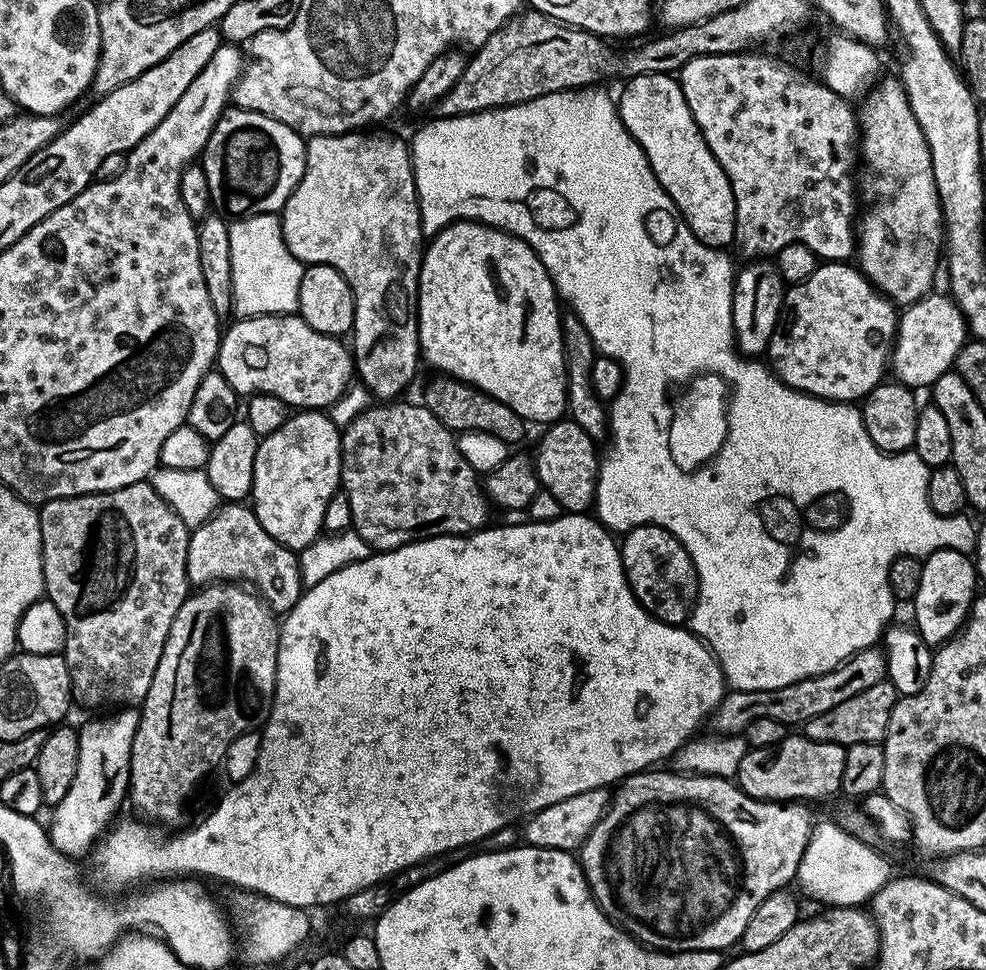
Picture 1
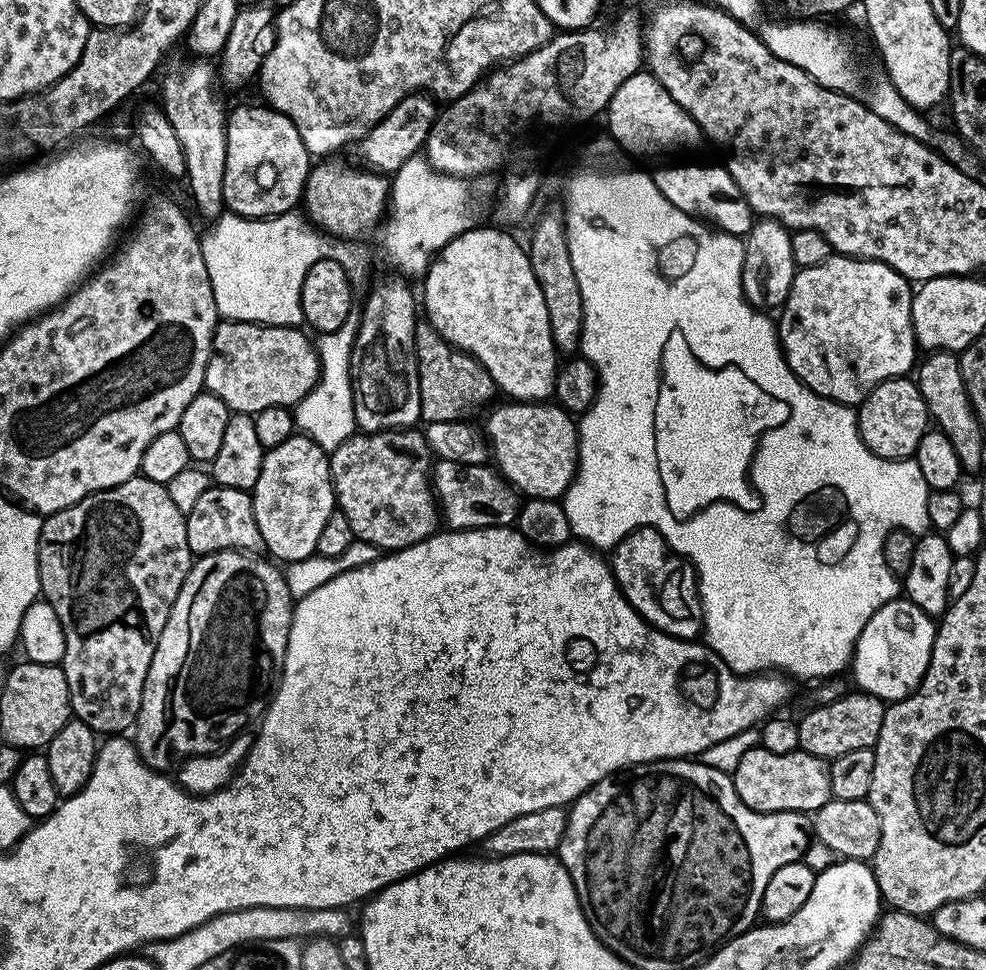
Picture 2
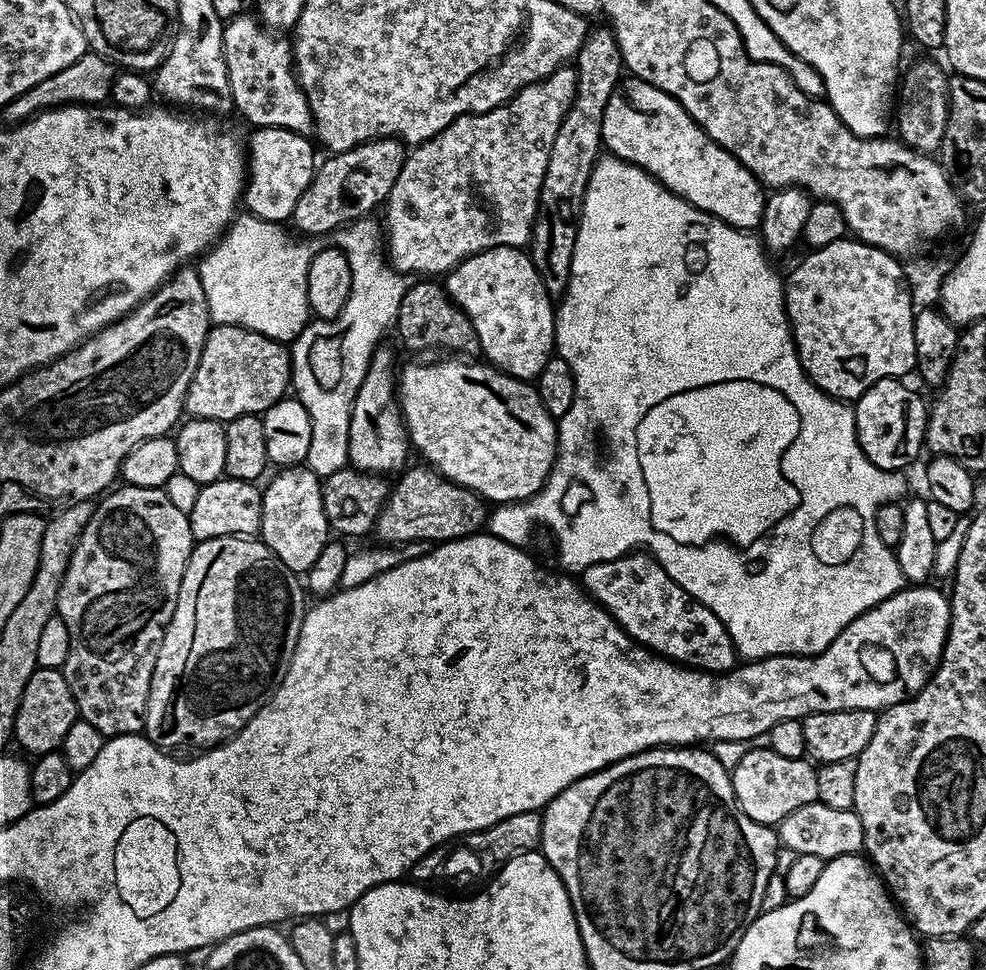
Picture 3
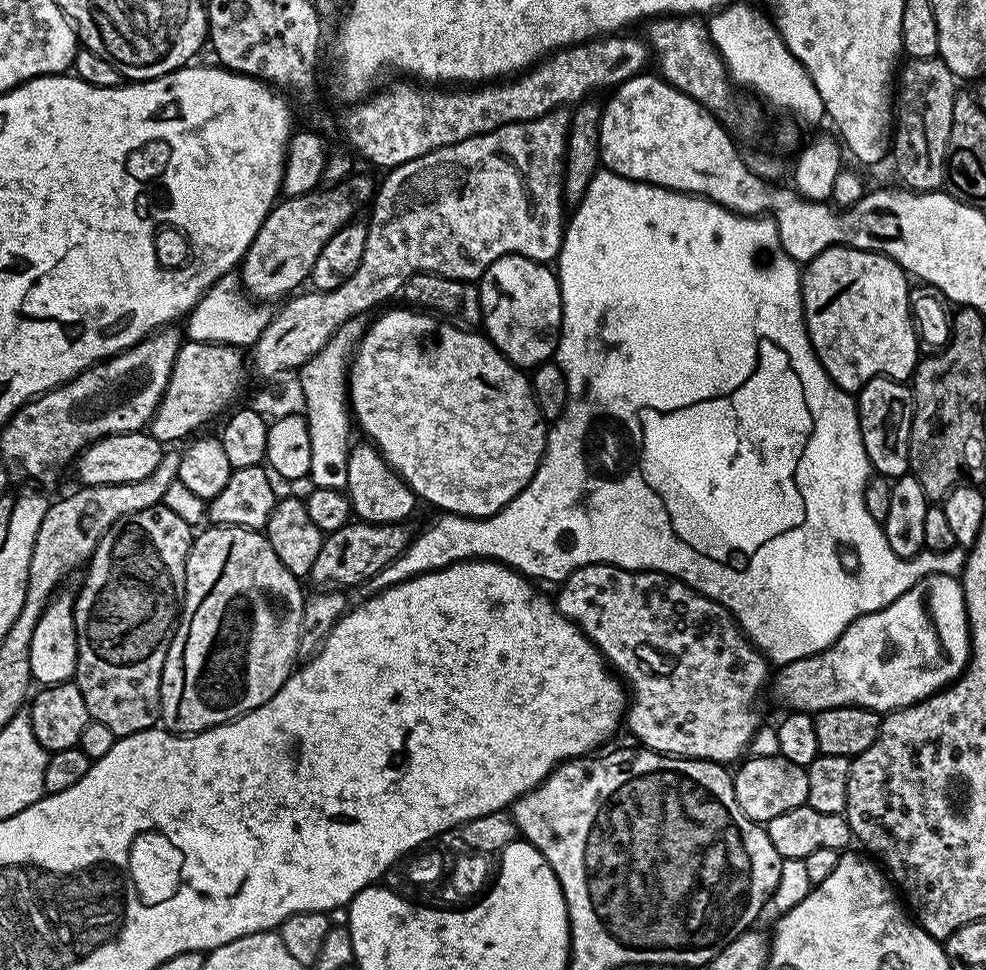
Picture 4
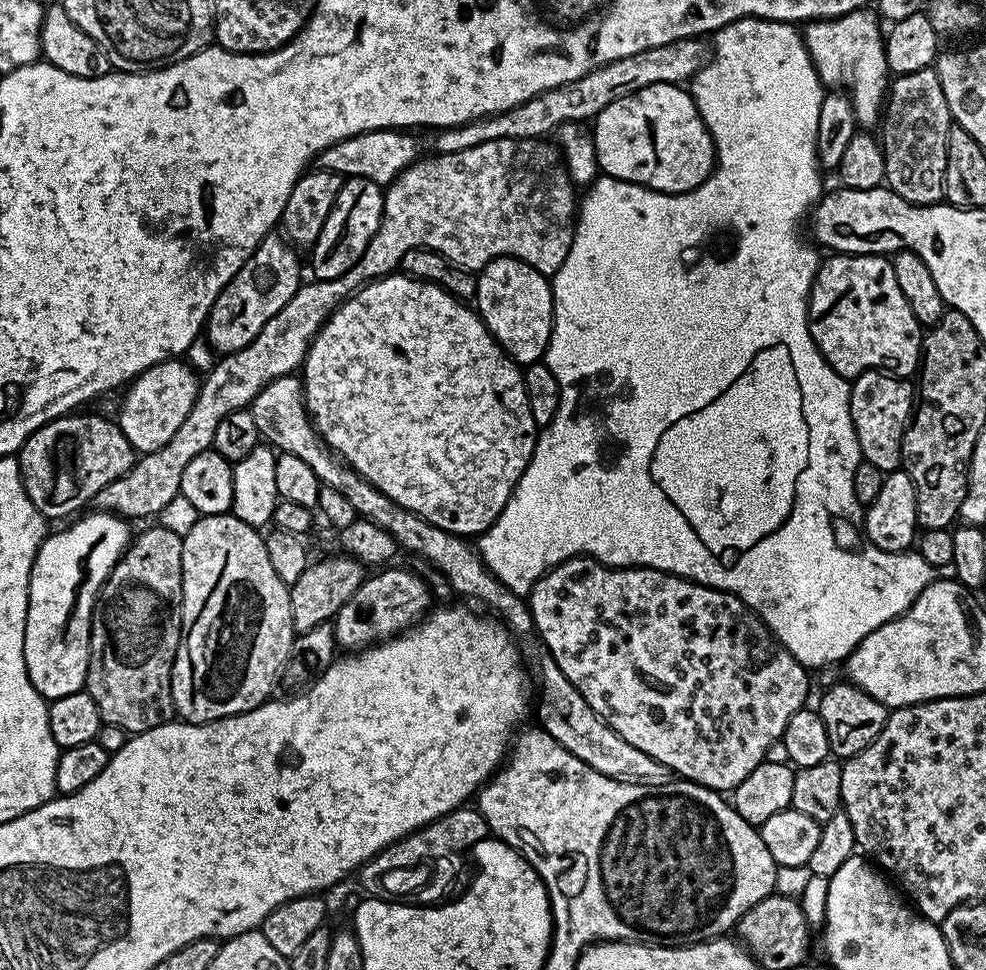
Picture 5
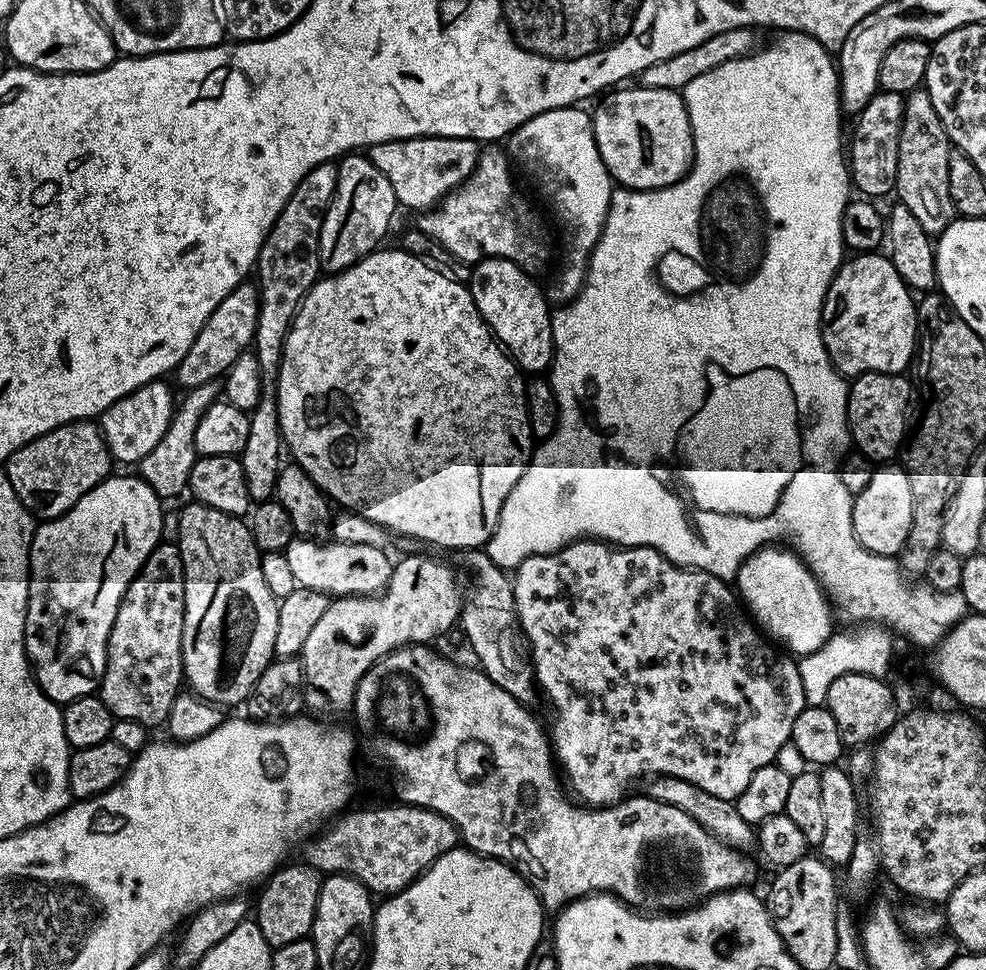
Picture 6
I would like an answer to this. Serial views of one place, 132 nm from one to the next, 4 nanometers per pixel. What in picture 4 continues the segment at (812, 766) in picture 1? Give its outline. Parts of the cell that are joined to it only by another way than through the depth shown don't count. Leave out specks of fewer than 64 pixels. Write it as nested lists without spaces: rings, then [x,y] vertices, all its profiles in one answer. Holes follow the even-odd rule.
[[[778,755],[770,758],[752,756],[745,759],[740,766],[740,769],[735,769],[732,785],[738,806],[742,814],[746,814],[746,818],[767,825],[769,820],[778,818],[778,814],[786,814],[786,810],[803,808],[807,805],[808,769],[805,765],[795,764]]]

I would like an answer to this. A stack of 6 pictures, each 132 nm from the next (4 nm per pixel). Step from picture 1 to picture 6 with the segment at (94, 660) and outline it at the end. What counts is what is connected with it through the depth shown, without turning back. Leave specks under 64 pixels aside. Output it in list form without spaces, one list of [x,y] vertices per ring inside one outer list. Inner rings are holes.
[[[161,542],[148,555],[148,560],[139,574],[130,582],[114,626],[108,639],[108,661],[104,676],[100,679],[98,695],[104,705],[112,711],[117,720],[142,722],[144,727],[155,730],[168,719],[177,696],[182,692],[182,677],[176,673],[178,666],[184,666],[182,655],[182,626],[184,625],[184,563],[180,549],[175,543]]]

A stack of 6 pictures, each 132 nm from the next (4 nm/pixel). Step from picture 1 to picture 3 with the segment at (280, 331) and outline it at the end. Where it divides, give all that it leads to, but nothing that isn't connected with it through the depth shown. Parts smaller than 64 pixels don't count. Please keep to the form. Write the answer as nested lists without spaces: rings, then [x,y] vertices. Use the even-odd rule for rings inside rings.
[[[218,324],[208,329],[208,337],[202,346],[202,358],[198,362],[198,370],[194,370],[194,378],[190,382],[190,390],[184,399],[184,412],[189,417],[202,420],[218,420],[227,422],[239,416],[262,414],[274,402],[285,399],[292,378],[292,357],[287,347],[283,348],[280,340],[272,340],[269,336],[258,334],[238,324]]]

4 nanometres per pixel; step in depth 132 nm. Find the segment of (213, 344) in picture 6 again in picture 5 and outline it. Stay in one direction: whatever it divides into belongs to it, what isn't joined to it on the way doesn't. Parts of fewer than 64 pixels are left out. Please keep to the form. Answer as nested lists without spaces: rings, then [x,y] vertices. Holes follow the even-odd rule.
[[[269,234],[264,237],[208,311],[206,339],[212,345],[213,353],[227,354],[250,346],[250,342],[258,338],[262,326],[266,326],[266,322],[270,322],[270,318],[274,318],[274,314],[278,314],[278,310],[294,298],[302,283],[300,260],[296,255],[297,249],[283,235]]]

